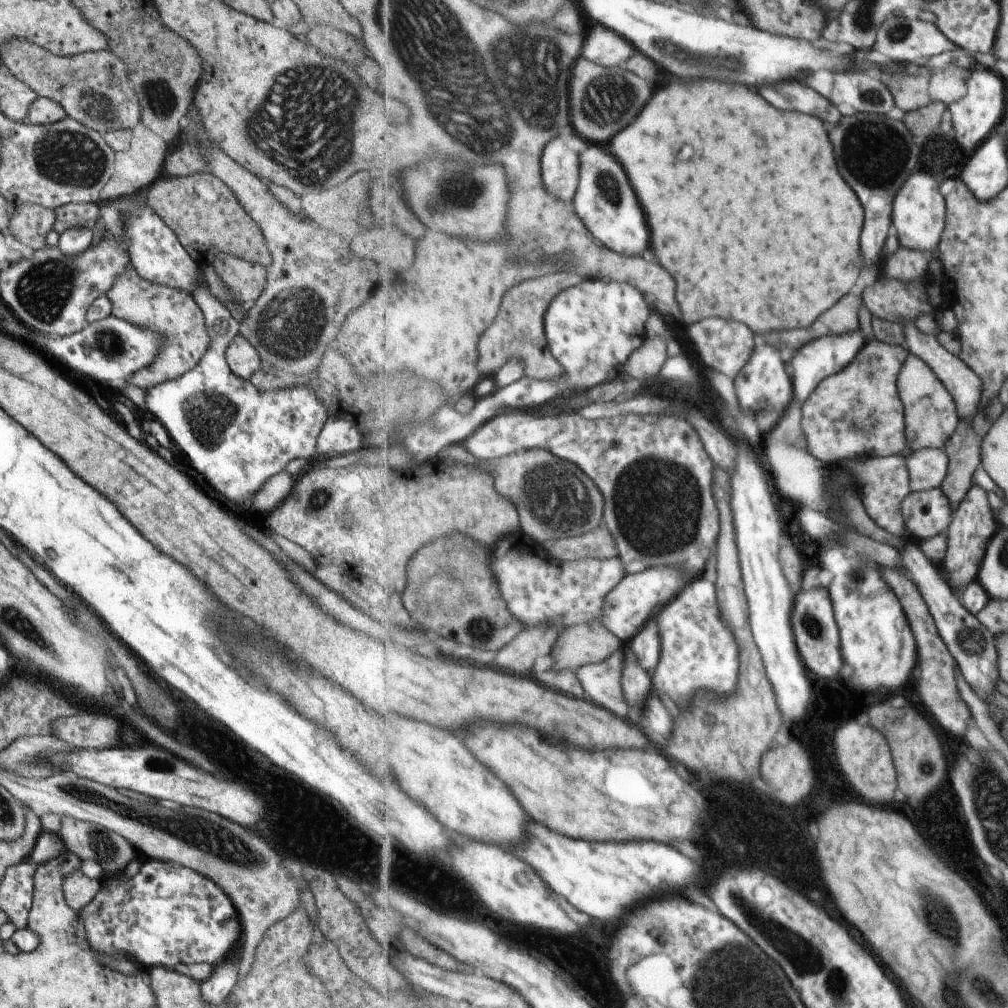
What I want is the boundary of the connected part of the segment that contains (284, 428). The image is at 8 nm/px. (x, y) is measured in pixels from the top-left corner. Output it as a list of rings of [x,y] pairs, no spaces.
[[[199,267],[195,274],[195,290],[191,298],[203,316],[203,326],[207,332],[207,350],[199,358],[197,366],[188,372],[181,374],[173,380],[161,382],[149,390],[145,390],[145,410],[137,408],[129,399],[121,394],[117,397],[125,407],[131,412],[135,422],[140,425],[144,432],[149,433],[156,439],[157,448],[161,448],[161,453],[168,459],[170,456],[178,455],[178,451],[170,444],[169,438],[174,440],[179,446],[180,454],[189,464],[227,500],[233,504],[239,504],[250,510],[253,514],[258,513],[252,507],[251,498],[255,492],[263,486],[263,482],[283,471],[288,462],[295,459],[309,459],[314,455],[315,442],[321,428],[328,420],[325,407],[317,394],[313,394],[311,388],[305,386],[291,386],[283,390],[269,390],[269,392],[259,392],[251,386],[248,380],[241,380],[229,370],[225,361],[225,350],[233,340],[233,336],[239,332],[241,326],[238,321],[211,296],[209,286],[203,278],[202,268]]]

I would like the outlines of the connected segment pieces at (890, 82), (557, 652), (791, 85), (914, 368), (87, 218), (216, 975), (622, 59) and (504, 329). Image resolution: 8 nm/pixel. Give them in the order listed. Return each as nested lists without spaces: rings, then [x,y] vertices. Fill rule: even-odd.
[[[921,69],[919,74],[880,74],[878,77],[892,91],[896,106],[904,111],[913,112],[923,106],[929,106],[929,79],[933,74],[930,70]]]
[[[599,620],[589,624],[579,624],[563,632],[550,653],[553,666],[549,670],[577,671],[584,665],[601,663],[613,652],[622,650],[625,642],[618,639],[609,628],[605,628]]]
[[[802,80],[775,82],[775,84],[761,86],[759,90],[761,90],[761,94],[765,94],[765,100],[773,102],[773,106],[777,106],[777,108],[807,112],[807,114],[813,114],[813,116],[834,125],[839,124],[844,117],[841,109],[830,99],[823,98],[819,92],[815,92]]]
[[[910,354],[899,375],[901,400],[905,404],[905,424],[907,424],[908,447],[912,451],[923,448],[943,448],[952,437],[957,426],[955,400],[940,376],[932,370],[924,359]]]
[[[70,203],[62,206],[57,206],[53,210],[55,214],[55,221],[53,222],[52,229],[58,235],[69,230],[69,228],[94,228],[95,222],[99,216],[99,208],[93,203]]]
[[[240,930],[239,940],[235,942],[235,948],[225,956],[221,964],[215,964],[205,980],[200,982],[201,1000],[209,1006],[221,1004],[225,996],[231,992],[236,984],[239,960],[241,960],[241,948],[243,948],[243,930]]]
[[[597,23],[587,32],[582,56],[601,66],[622,67],[636,52],[623,36]]]
[[[560,271],[525,280],[525,282],[517,284],[513,290],[509,290],[505,294],[496,322],[489,326],[489,336],[485,336],[485,333],[481,336],[481,344],[483,344],[481,372],[483,374],[495,374],[509,358],[516,357],[525,360],[525,366],[527,366],[525,374],[529,378],[545,378],[551,382],[561,380],[563,368],[547,344],[545,328],[543,328],[543,316],[545,316],[545,310],[549,310],[553,298],[557,298],[561,292],[577,286],[584,280],[583,276],[572,271]],[[491,328],[493,328],[493,332],[491,332]],[[489,346],[493,346],[495,354]],[[493,356],[499,356],[499,358],[493,358]]]

